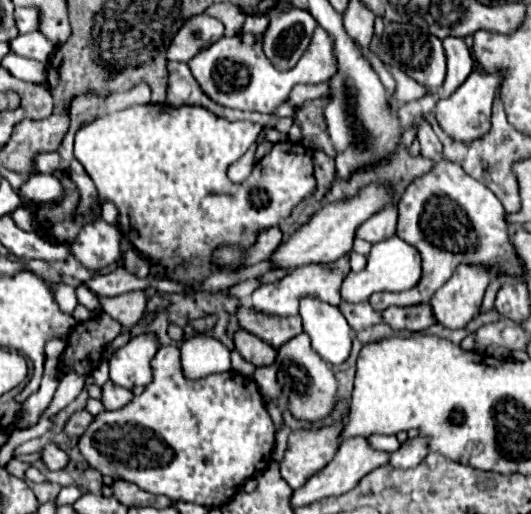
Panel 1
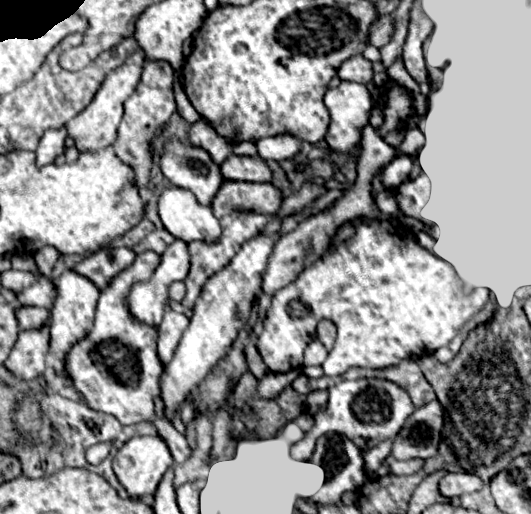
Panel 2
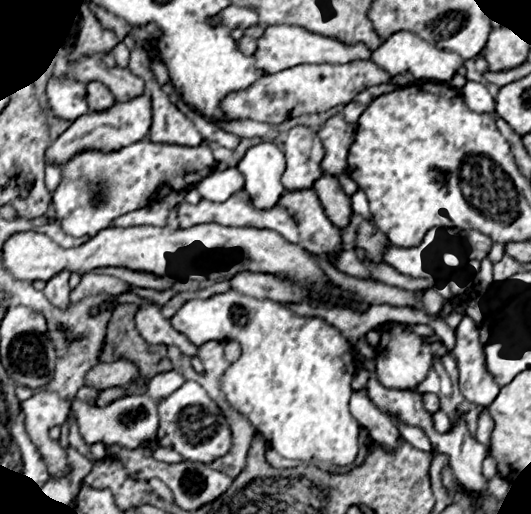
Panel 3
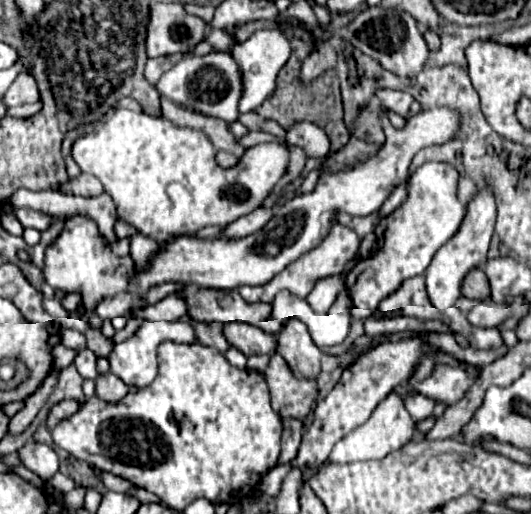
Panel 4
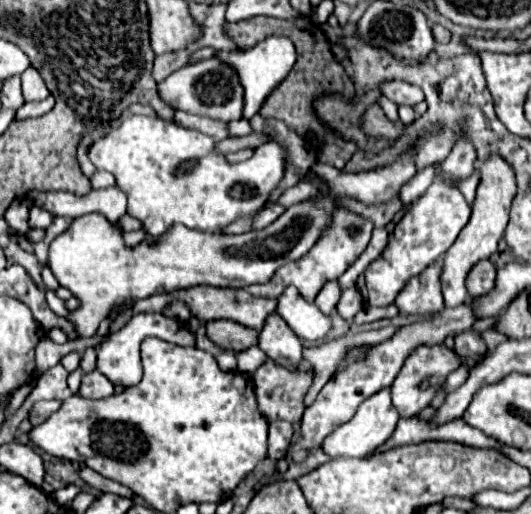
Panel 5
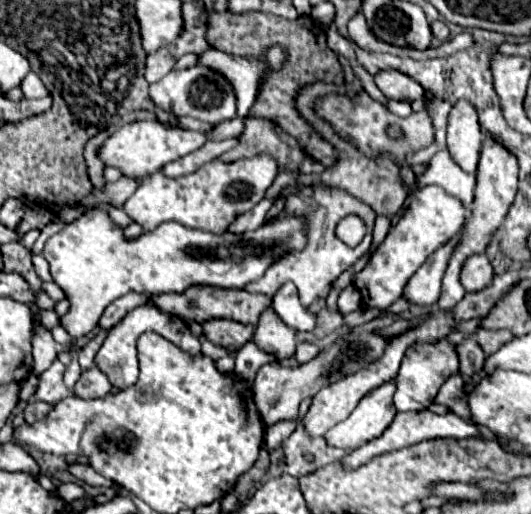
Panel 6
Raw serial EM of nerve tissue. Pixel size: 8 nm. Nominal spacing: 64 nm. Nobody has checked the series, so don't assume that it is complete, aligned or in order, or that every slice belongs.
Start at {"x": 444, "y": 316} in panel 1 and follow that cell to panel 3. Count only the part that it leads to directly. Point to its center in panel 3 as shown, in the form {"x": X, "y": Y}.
{"x": 124, "y": 122}

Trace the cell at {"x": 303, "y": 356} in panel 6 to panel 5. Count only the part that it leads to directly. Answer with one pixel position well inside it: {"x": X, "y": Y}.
{"x": 326, "y": 358}

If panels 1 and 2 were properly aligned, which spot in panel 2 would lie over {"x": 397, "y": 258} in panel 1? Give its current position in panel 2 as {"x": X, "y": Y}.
{"x": 145, "y": 308}

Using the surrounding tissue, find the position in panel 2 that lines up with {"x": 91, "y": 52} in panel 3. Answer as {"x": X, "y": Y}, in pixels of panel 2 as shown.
{"x": 0, "y": 302}

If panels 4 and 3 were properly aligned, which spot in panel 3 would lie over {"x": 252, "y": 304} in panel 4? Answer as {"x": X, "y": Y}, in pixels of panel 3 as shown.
{"x": 294, "y": 221}

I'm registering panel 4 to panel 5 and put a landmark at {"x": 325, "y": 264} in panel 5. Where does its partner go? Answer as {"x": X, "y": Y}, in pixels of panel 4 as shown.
{"x": 314, "y": 265}

